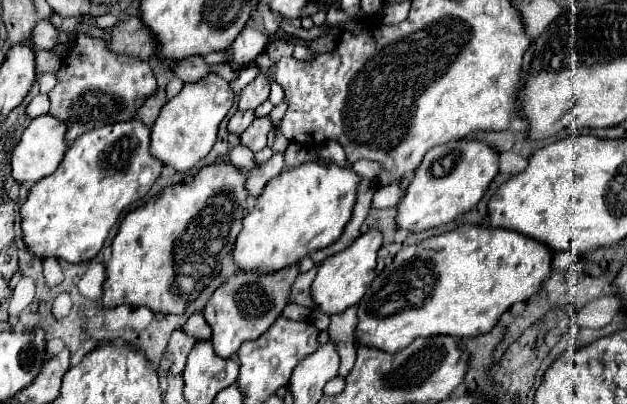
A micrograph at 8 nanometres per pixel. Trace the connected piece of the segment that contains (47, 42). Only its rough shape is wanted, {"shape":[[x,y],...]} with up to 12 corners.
{"shape":[[39,22],[33,28],[33,46],[53,50],[59,28],[51,22]]}

